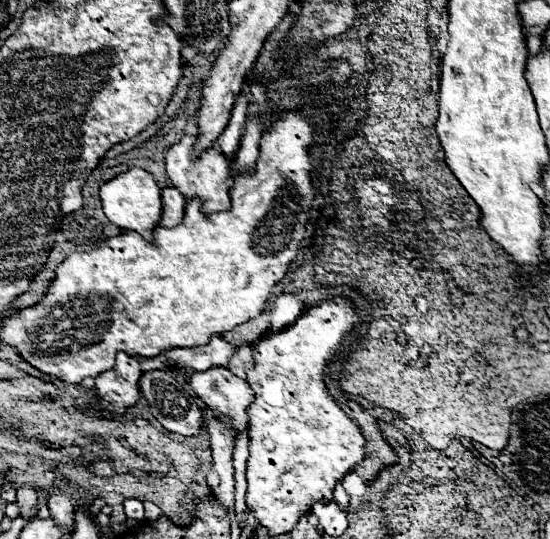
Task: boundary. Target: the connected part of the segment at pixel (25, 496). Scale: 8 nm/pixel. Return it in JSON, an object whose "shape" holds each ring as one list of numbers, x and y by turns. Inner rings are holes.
{"shape":[[25,484,23,486,19,486,17,488,17,502,19,502,19,508,21,508,21,514,25,516,25,514,33,514,33,506,35,506,35,500,37,500,37,496,35,496,35,492,31,490,31,488,27,488]]}

